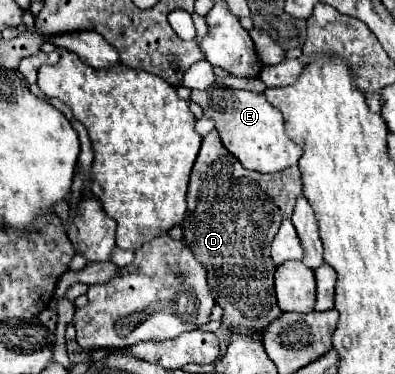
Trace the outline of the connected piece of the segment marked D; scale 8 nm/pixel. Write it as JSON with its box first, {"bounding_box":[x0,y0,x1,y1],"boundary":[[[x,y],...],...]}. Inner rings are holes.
{"bounding_box":[183,128,301,332],"boundary":[[[213,128],[205,138],[195,160],[189,192],[187,192],[187,218],[183,220],[183,242],[195,254],[195,258],[207,268],[207,278],[215,302],[223,308],[223,324],[233,328],[249,328],[261,332],[271,320],[281,314],[275,292],[273,292],[273,274],[275,266],[269,256],[269,246],[273,236],[279,230],[281,220],[291,218],[295,210],[297,196],[301,194],[301,172],[297,166],[275,174],[261,174],[241,166],[241,162],[223,146],[217,130]]]}

